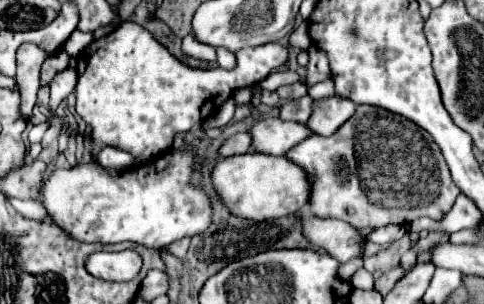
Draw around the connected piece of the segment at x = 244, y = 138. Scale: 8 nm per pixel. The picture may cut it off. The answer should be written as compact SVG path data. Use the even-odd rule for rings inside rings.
M236 133L224 141L224 145L218 149L222 157L238 155L238 153L248 153L250 151L250 135L248 133Z

